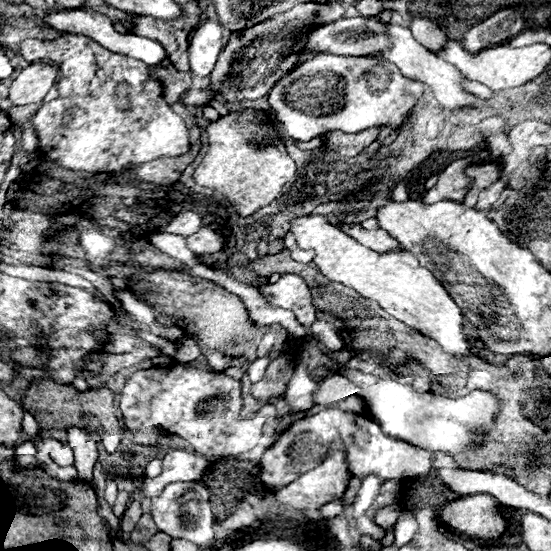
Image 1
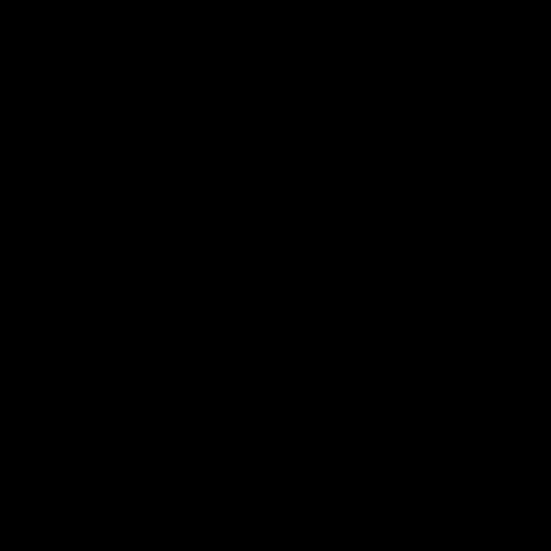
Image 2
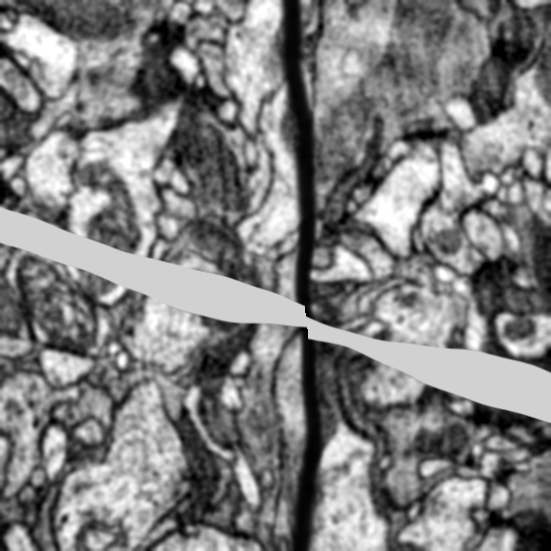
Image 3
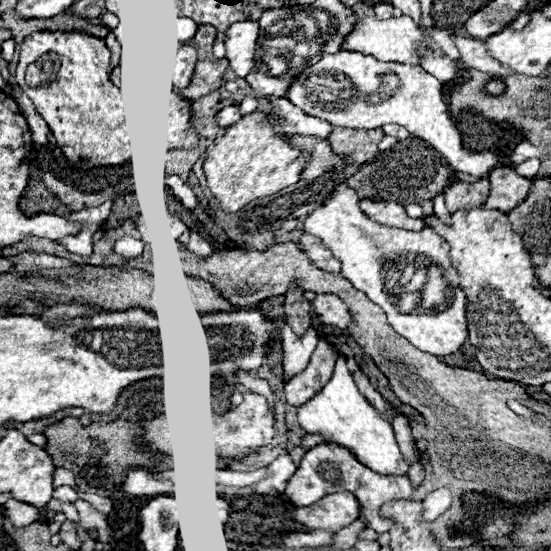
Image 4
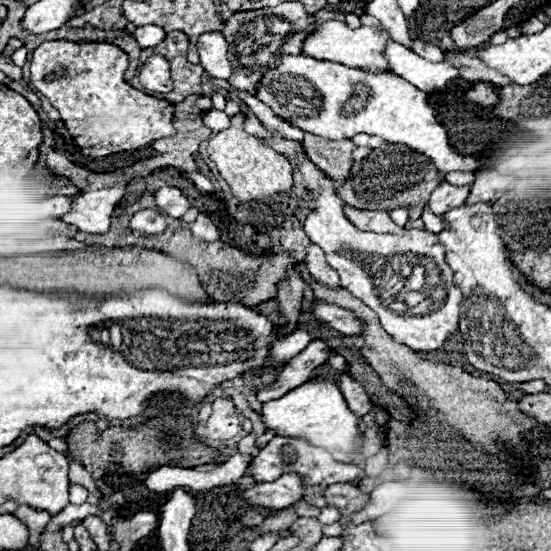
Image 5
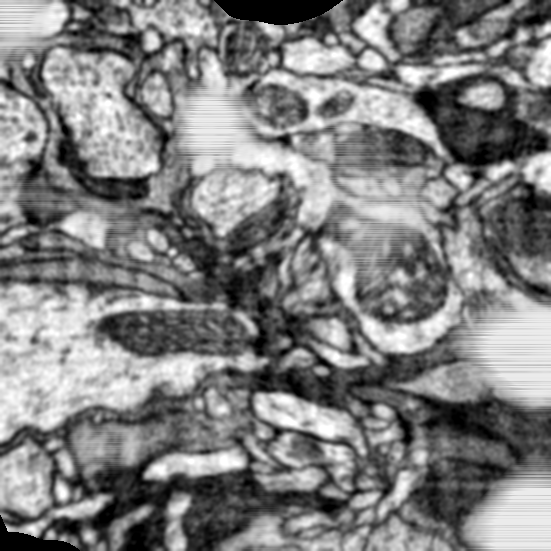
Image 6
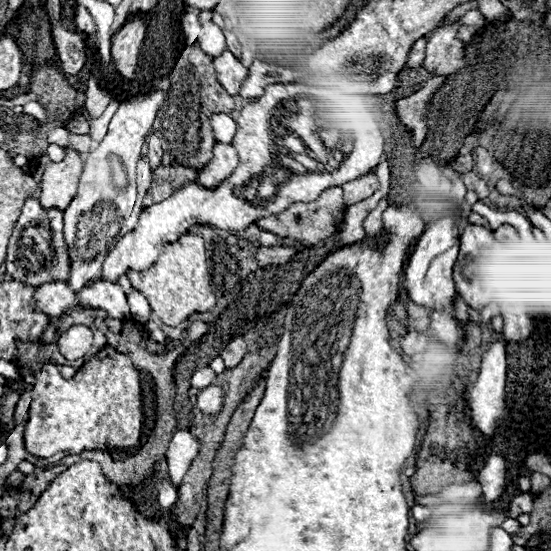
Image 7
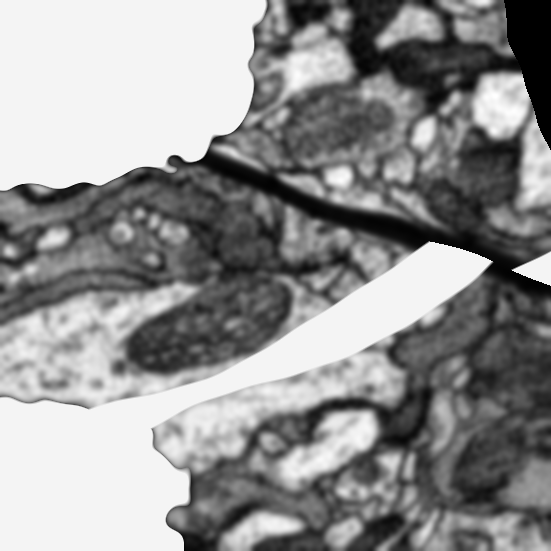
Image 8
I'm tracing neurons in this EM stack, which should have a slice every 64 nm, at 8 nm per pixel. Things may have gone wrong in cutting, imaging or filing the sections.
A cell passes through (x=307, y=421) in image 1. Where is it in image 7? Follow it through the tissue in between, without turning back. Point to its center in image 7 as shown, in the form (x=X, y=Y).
(x=474, y=274)

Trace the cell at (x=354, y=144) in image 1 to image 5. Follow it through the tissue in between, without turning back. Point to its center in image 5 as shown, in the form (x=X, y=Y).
(x=334, y=159)

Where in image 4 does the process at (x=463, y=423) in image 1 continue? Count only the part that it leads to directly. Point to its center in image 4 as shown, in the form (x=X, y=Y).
(x=345, y=416)

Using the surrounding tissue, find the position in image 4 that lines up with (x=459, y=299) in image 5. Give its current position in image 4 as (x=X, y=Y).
(x=467, y=305)

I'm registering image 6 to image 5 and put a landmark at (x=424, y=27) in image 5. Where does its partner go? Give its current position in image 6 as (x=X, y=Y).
(x=416, y=35)

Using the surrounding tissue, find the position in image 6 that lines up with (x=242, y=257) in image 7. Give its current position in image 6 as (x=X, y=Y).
(x=268, y=241)

